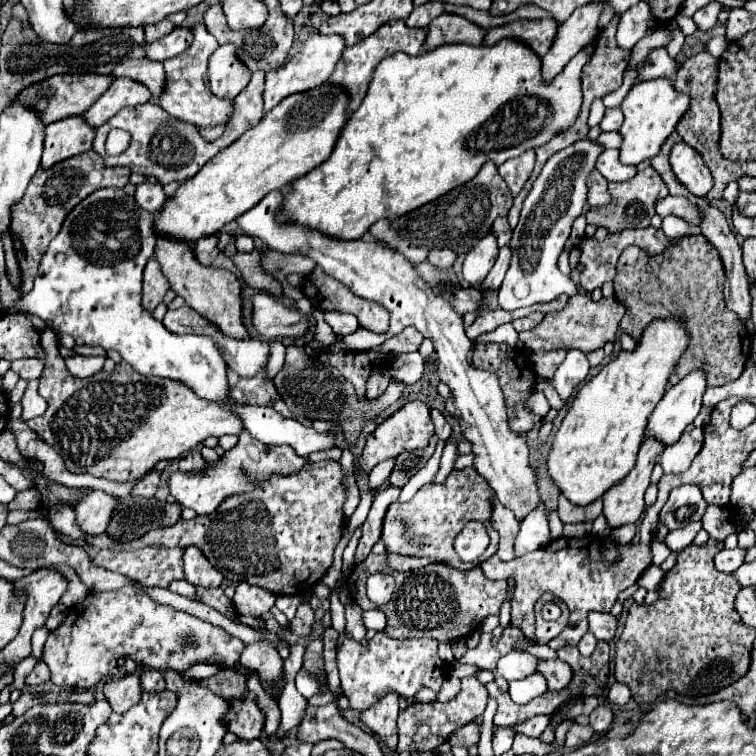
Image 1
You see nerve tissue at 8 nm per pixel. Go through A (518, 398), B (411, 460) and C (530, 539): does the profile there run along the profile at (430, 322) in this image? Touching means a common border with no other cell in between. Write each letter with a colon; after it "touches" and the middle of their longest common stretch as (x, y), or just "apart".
A: touches (503, 394)
B: apart
C: touches (531, 511)

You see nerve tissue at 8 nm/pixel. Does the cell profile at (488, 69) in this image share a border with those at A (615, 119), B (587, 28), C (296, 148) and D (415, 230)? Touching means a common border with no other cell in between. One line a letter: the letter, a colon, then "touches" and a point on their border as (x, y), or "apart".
A: apart
B: touches (556, 74)
C: touches (328, 156)
D: touches (436, 198)

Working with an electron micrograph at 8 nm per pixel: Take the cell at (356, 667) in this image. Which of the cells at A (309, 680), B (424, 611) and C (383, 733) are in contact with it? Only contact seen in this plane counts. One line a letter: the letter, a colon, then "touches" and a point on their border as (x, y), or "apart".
A: apart
B: touches (408, 638)
C: touches (379, 700)

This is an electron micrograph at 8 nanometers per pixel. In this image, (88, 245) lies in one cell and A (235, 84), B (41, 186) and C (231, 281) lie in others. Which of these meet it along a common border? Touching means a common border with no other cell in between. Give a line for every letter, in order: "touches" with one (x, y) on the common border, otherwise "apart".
A: apart
B: touches (60, 228)
C: touches (155, 246)

